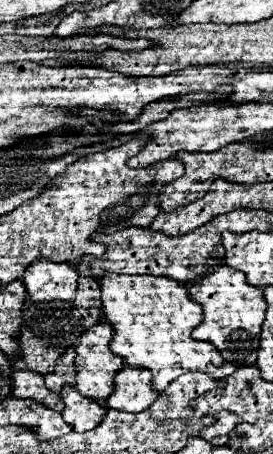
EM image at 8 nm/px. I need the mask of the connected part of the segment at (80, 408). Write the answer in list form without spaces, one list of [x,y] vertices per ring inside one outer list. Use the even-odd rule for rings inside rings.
[[[69,384],[63,386],[61,396],[65,402],[63,420],[67,424],[71,424],[75,432],[93,430],[101,422],[105,408],[97,400],[79,394],[79,390],[75,386],[69,386]]]

